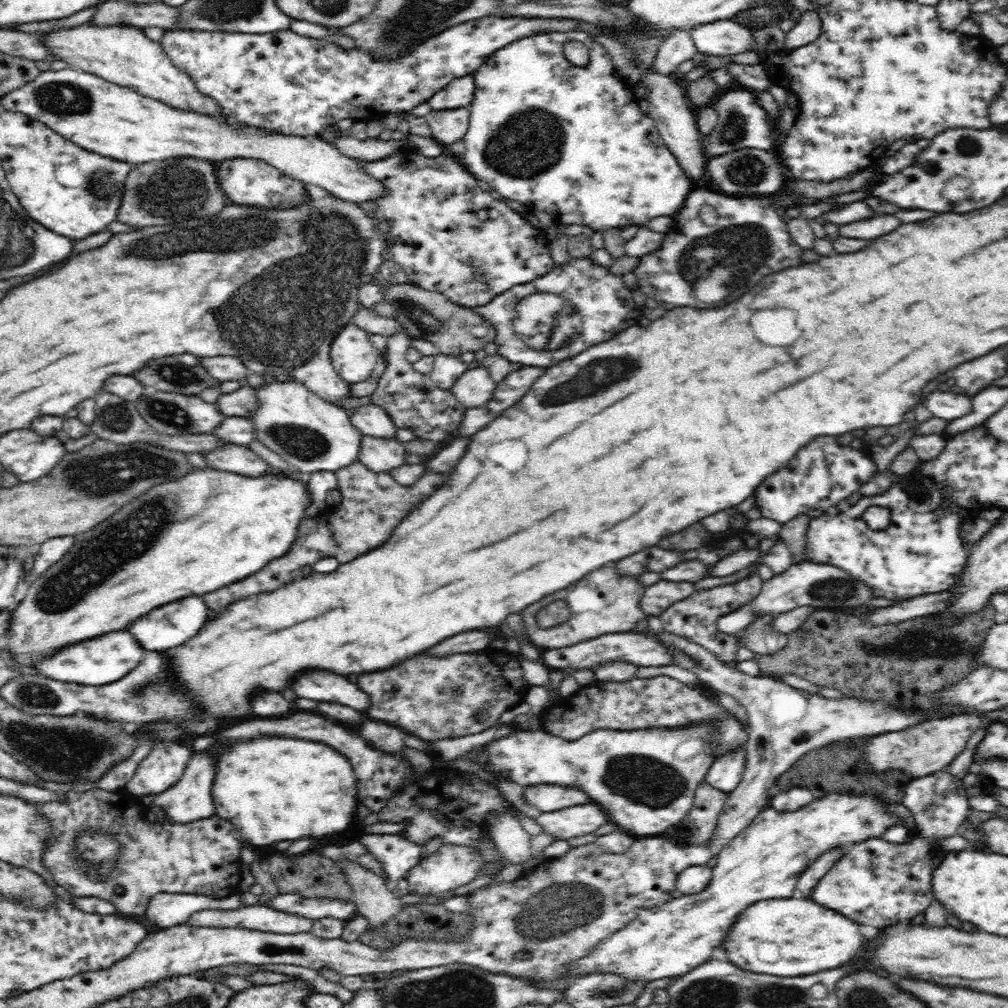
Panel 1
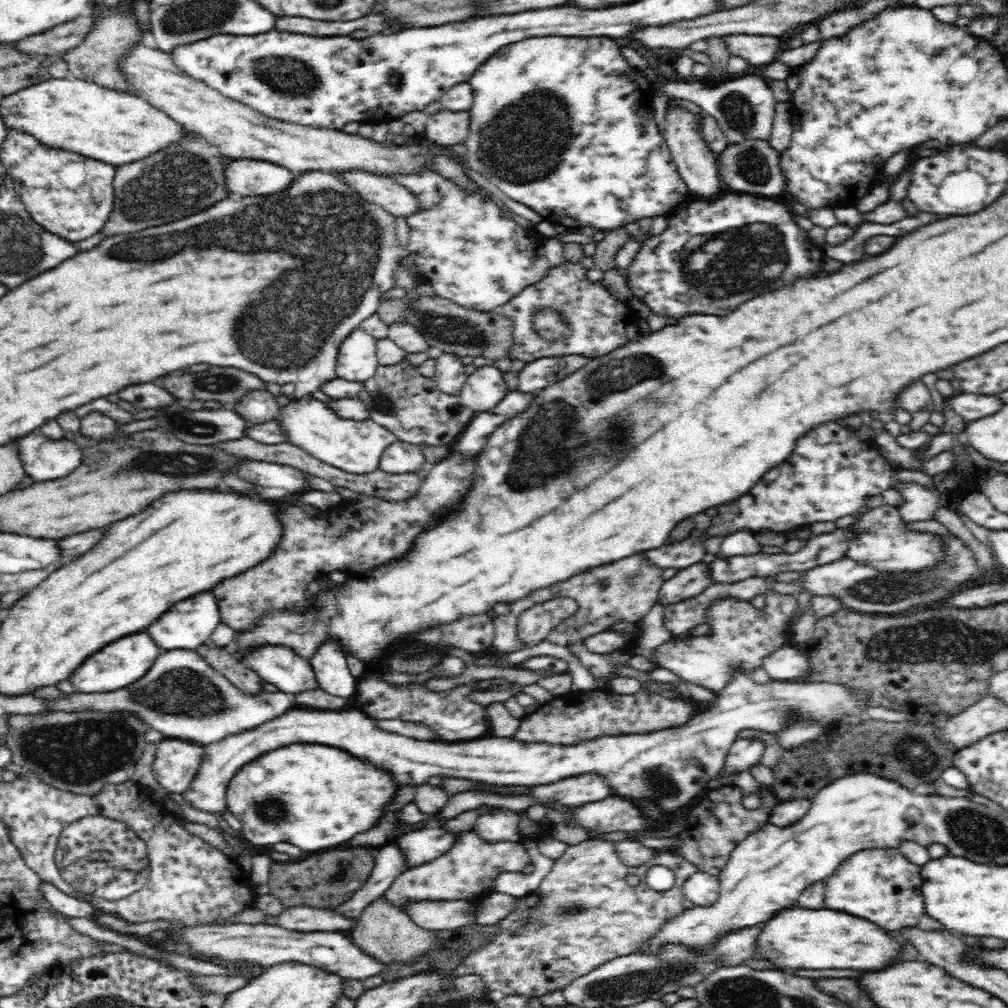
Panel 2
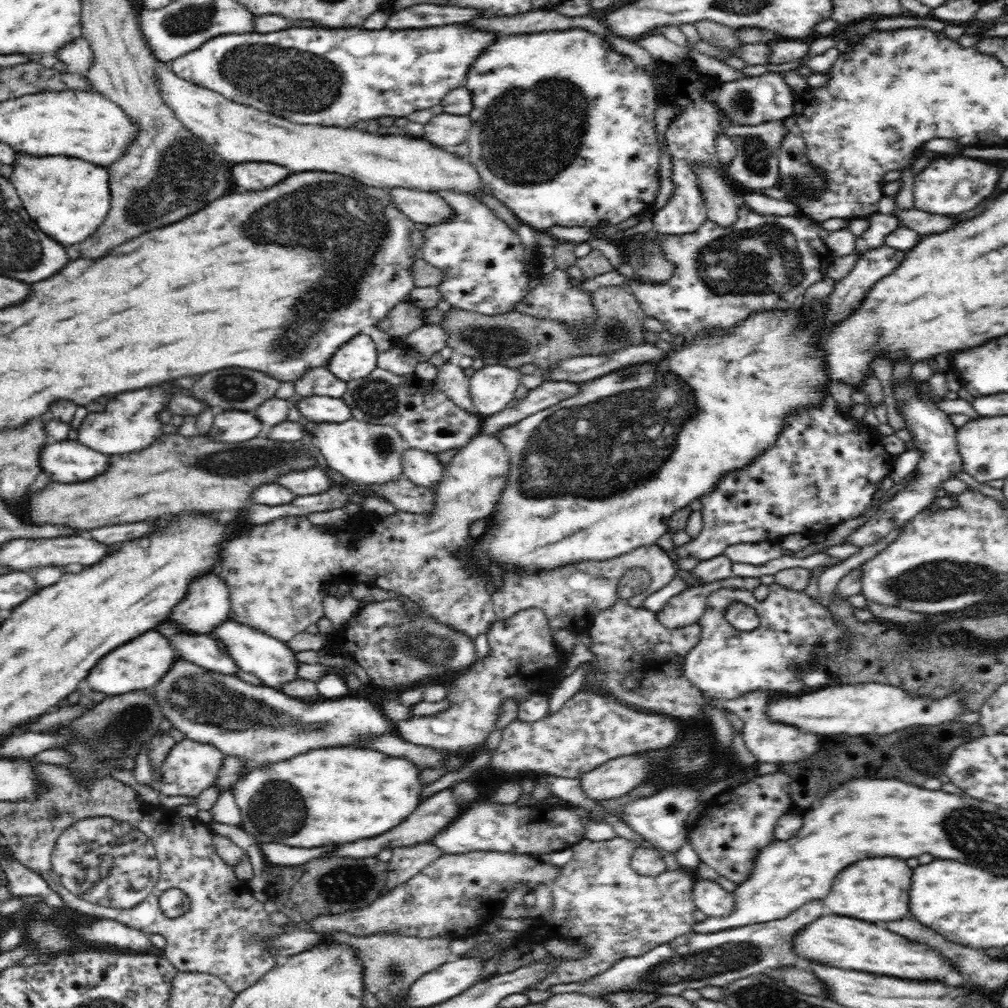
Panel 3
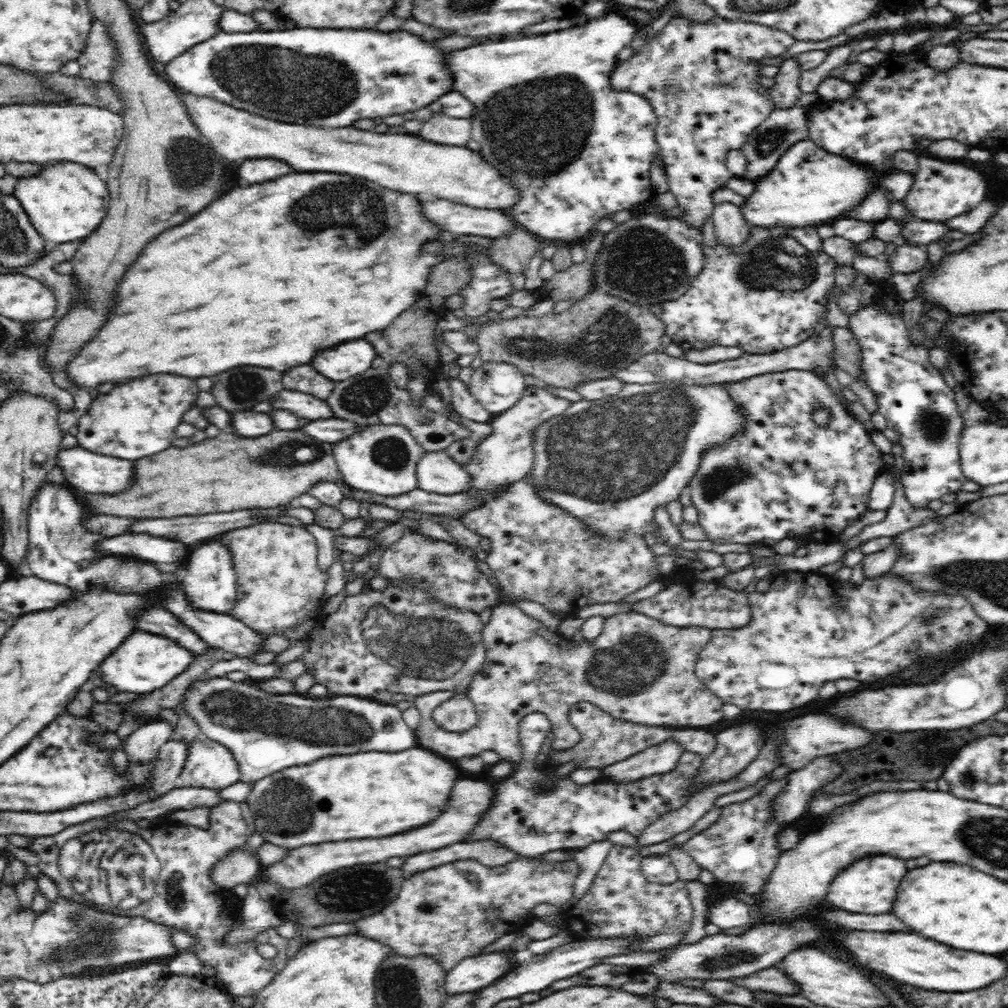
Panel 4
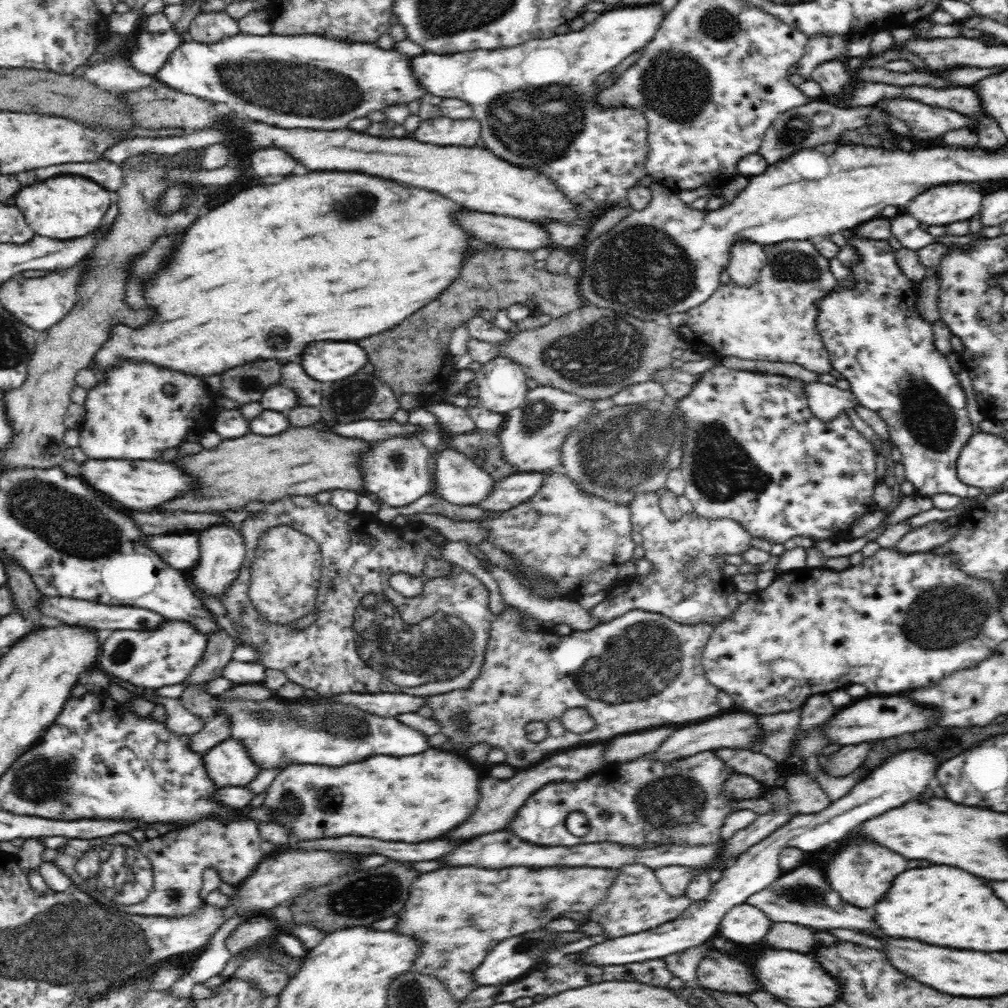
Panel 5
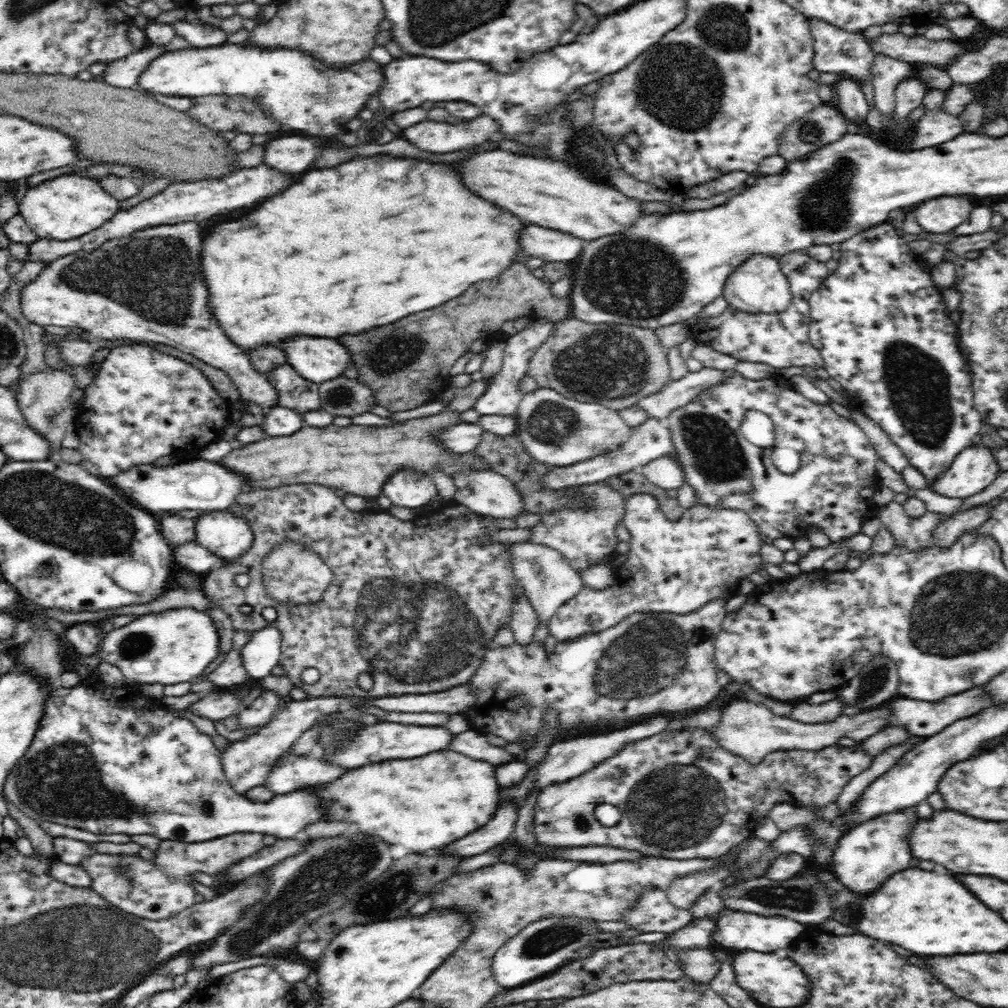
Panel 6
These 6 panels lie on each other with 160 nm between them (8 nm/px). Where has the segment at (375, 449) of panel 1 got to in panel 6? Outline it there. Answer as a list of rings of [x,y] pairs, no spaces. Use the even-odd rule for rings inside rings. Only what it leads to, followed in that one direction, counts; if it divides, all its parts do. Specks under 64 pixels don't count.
[[[472,472],[453,476],[456,493],[453,502],[493,518],[514,518],[526,514],[523,498],[504,475]]]

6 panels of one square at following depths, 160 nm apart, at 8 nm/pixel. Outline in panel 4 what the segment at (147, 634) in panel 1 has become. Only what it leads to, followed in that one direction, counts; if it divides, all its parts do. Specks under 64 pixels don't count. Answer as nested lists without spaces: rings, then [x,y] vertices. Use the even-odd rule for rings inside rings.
[[[205,540],[204,546],[192,550],[190,560],[184,569],[182,584],[190,604],[200,610],[229,613],[237,597],[237,572],[233,565],[233,556],[220,540]]]

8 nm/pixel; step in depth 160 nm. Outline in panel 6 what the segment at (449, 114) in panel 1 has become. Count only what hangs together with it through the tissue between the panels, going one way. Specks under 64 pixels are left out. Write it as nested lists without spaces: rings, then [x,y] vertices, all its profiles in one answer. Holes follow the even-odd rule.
[[[480,116],[472,122],[456,124],[456,126],[424,120],[420,124],[404,128],[402,134],[416,148],[442,154],[442,152],[454,152],[454,150],[478,146],[490,140],[498,130],[500,130],[500,124],[496,124],[488,116]]]

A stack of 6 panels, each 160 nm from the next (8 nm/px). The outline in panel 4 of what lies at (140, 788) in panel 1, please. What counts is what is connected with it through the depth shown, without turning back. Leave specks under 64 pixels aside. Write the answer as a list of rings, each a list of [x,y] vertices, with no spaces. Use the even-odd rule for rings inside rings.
[[[208,738],[191,741],[189,755],[179,779],[184,787],[222,789],[240,781],[240,767],[232,751]]]

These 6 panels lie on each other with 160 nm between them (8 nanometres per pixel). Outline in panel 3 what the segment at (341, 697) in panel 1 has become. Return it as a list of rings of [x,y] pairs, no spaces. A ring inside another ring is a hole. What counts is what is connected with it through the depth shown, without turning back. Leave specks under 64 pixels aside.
[[[227,619],[216,626],[209,633],[216,642],[221,642],[226,647],[227,653],[234,659],[239,670],[253,674],[261,680],[262,685],[278,689],[284,682],[296,680],[296,669],[299,662],[294,657],[294,651],[288,648],[280,639],[268,636],[265,632],[251,626]]]

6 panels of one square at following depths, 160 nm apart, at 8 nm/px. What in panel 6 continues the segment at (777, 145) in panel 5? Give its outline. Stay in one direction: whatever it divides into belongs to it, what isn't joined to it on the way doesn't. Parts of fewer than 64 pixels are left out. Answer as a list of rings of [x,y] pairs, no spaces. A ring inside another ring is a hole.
[[[875,54],[874,64],[872,65],[871,78],[873,88],[874,106],[884,116],[894,114],[896,106],[895,90],[896,87],[905,80],[913,78],[916,73],[916,64],[904,62]],[[835,104],[816,107],[787,128],[779,140],[779,155],[788,161],[804,158],[844,136],[846,120]]]

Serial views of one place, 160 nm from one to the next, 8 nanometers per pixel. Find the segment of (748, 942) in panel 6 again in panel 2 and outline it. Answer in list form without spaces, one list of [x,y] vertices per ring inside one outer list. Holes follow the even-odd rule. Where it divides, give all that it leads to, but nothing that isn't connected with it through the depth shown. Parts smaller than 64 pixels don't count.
[[[704,871],[690,875],[684,884],[684,897],[696,906],[714,906],[720,899],[720,882],[717,876]]]

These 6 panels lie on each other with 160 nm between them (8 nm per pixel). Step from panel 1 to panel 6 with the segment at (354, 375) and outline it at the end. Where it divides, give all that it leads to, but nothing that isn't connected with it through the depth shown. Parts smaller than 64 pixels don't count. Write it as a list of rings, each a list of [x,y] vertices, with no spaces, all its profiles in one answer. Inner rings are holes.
[[[294,338],[280,346],[284,352],[284,362],[288,363],[302,378],[318,383],[342,375],[342,370],[351,364],[350,354],[330,338]]]

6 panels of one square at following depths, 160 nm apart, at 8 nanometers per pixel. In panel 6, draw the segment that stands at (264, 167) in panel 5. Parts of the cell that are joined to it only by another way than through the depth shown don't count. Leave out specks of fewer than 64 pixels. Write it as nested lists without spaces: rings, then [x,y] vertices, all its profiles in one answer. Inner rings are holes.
[[[283,136],[265,145],[263,162],[280,172],[302,172],[316,160],[320,146],[302,136]]]

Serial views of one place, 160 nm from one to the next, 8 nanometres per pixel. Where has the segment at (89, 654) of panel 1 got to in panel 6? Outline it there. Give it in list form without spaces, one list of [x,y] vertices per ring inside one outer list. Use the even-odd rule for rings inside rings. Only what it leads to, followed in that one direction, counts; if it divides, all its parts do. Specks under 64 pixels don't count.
[[[189,606],[170,608],[164,612],[146,614],[115,628],[101,640],[106,662],[118,667],[126,677],[125,684],[178,684],[200,678],[221,652],[218,628],[206,610]]]

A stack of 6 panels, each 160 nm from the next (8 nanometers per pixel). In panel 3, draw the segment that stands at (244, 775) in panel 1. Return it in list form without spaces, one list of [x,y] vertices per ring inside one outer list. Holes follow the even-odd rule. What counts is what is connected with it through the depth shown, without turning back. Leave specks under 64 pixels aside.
[[[338,746],[312,750],[288,762],[254,769],[232,789],[241,812],[240,826],[247,833],[254,834],[258,843],[274,842],[296,848],[318,848],[380,836],[396,828],[418,808],[422,788],[420,770],[410,760],[390,758],[382,752],[354,746]]]

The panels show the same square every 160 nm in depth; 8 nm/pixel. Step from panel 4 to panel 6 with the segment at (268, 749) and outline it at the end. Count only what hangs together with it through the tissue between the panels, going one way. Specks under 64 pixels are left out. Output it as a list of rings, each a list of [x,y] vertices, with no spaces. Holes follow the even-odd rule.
[[[388,722],[374,723],[362,727],[347,740],[347,747],[342,747],[332,758],[335,764],[344,768],[358,768],[368,762],[382,762],[382,760],[400,760],[400,758],[418,758],[430,752],[446,750],[456,734],[448,732],[444,726],[406,726],[406,724],[388,724]]]

